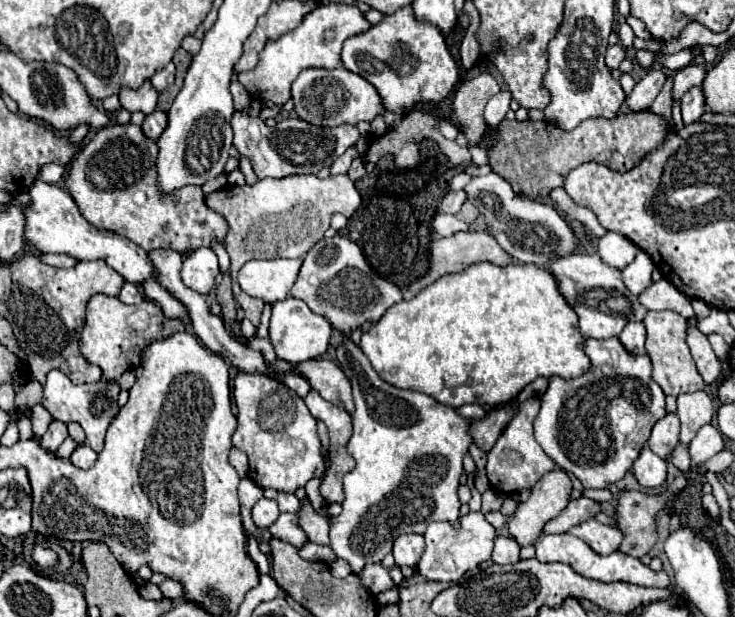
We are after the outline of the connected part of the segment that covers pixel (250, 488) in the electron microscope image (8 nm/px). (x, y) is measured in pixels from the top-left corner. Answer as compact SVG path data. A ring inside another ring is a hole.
M244 477L240 481L240 487L238 487L238 495L240 495L240 507L242 507L242 521L244 521L244 531L246 533L254 533L258 535L258 529L252 521L252 507L258 499L262 499L262 489L250 479L250 477Z

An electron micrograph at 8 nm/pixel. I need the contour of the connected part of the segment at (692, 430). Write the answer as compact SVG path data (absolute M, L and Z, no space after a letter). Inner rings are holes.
M706 391L678 395L676 415L680 417L680 423L682 423L680 443L688 445L694 439L694 435L698 433L698 429L712 421L712 415L714 415L712 399L706 395Z

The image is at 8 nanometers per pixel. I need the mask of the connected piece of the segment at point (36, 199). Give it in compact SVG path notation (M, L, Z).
M40 179L32 185L32 207L26 213L26 241L42 253L68 253L78 261L106 259L106 263L114 271L118 271L126 281L134 285L142 285L146 279L158 279L154 265L150 263L150 257L146 251L142 251L142 247L118 233L92 227L82 217L78 205L66 189L58 185L48 185Z

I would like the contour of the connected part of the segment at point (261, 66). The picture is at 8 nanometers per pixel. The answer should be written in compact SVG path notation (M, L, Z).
M328 3L316 7L312 13L308 13L300 27L282 35L276 41L268 41L266 47L260 51L260 61L256 69L238 73L238 81L246 87L252 99L272 101L272 103L286 103L290 99L290 85L294 79L308 67L324 67L324 69L336 69L342 65L340 53L342 43L354 35L360 35L362 31L368 31L372 23L364 17L364 13L356 5L348 3Z

